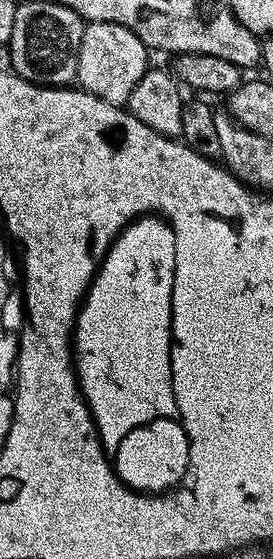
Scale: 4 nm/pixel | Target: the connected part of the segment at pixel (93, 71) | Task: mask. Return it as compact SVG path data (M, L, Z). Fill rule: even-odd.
M111 23L86 24L83 43L80 45L78 86L104 102L124 106L142 81L143 75L148 73L151 65L149 56L148 46L127 27Z

